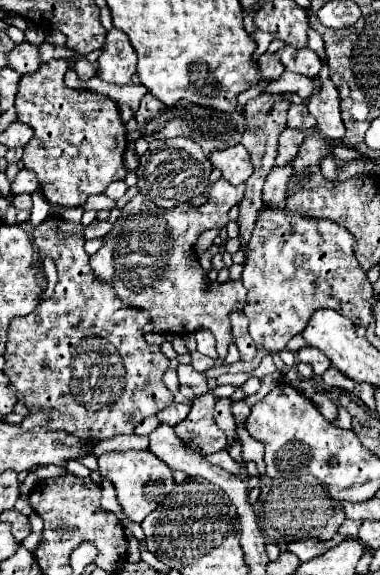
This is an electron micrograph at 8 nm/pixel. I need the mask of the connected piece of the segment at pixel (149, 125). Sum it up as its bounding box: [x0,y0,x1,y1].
[137,92,243,154]

